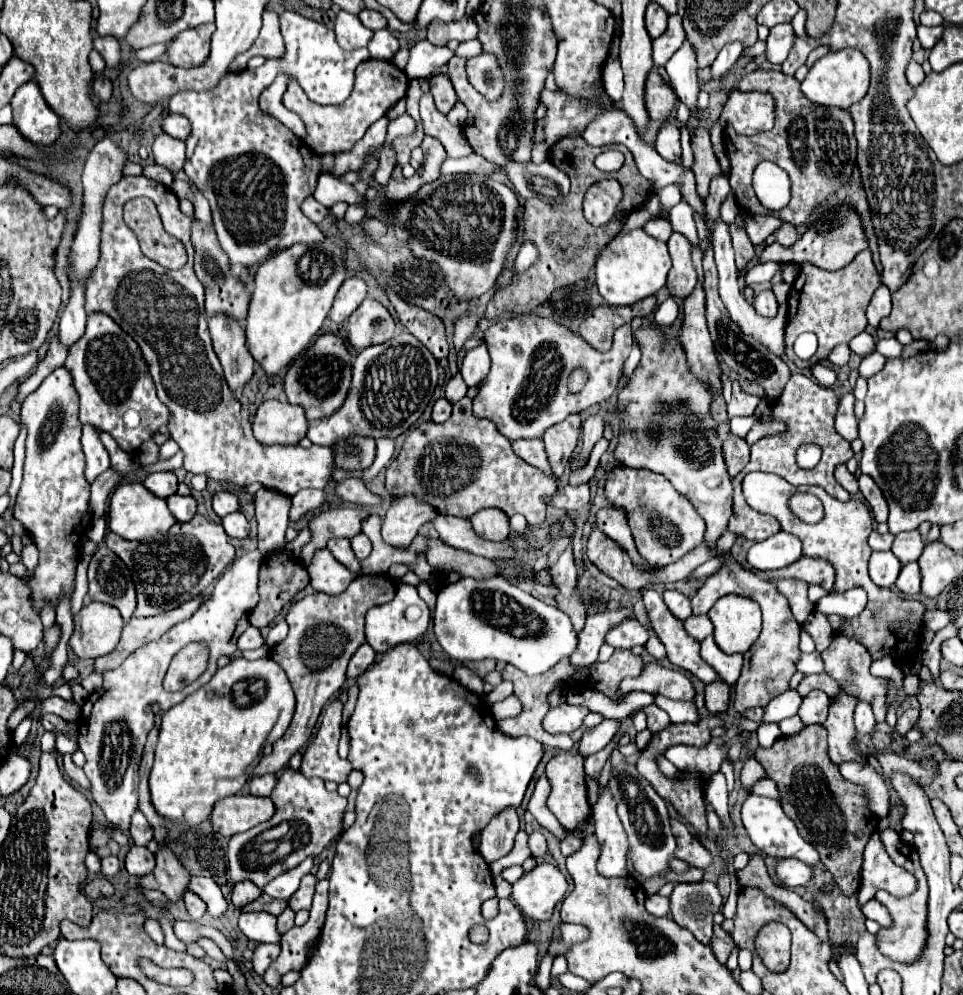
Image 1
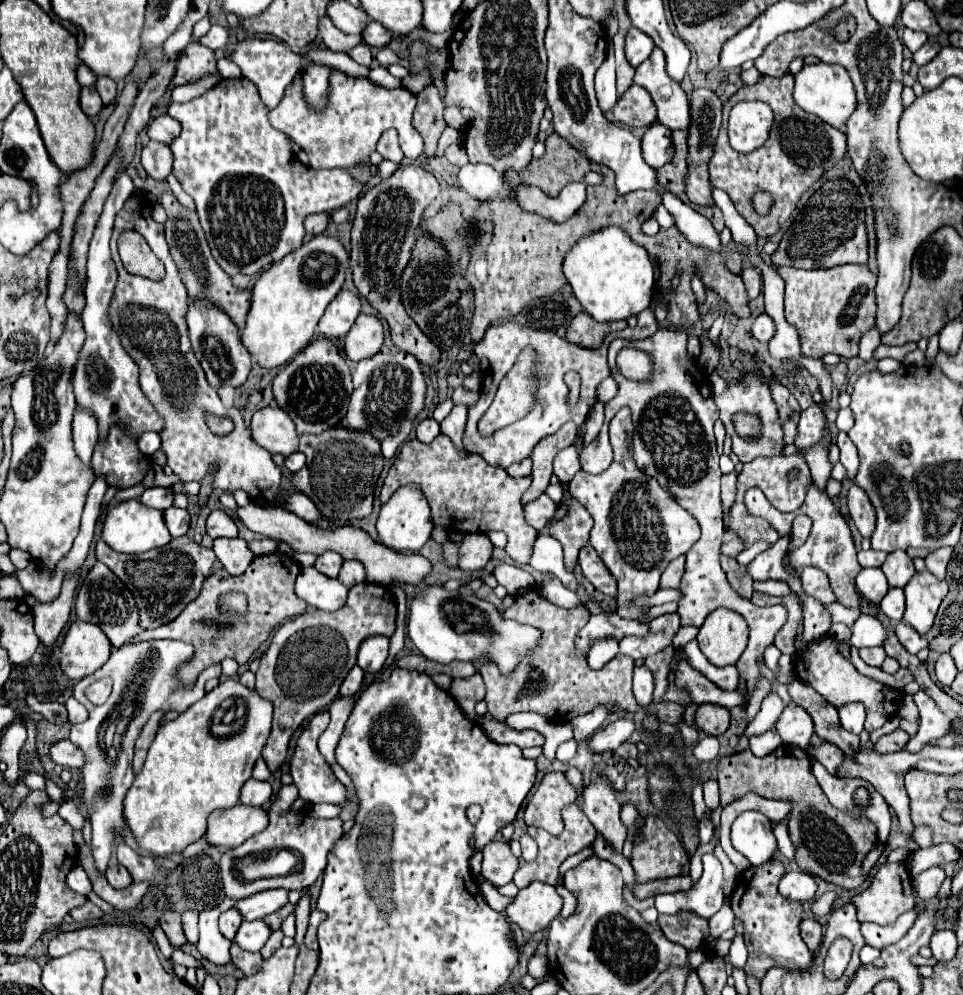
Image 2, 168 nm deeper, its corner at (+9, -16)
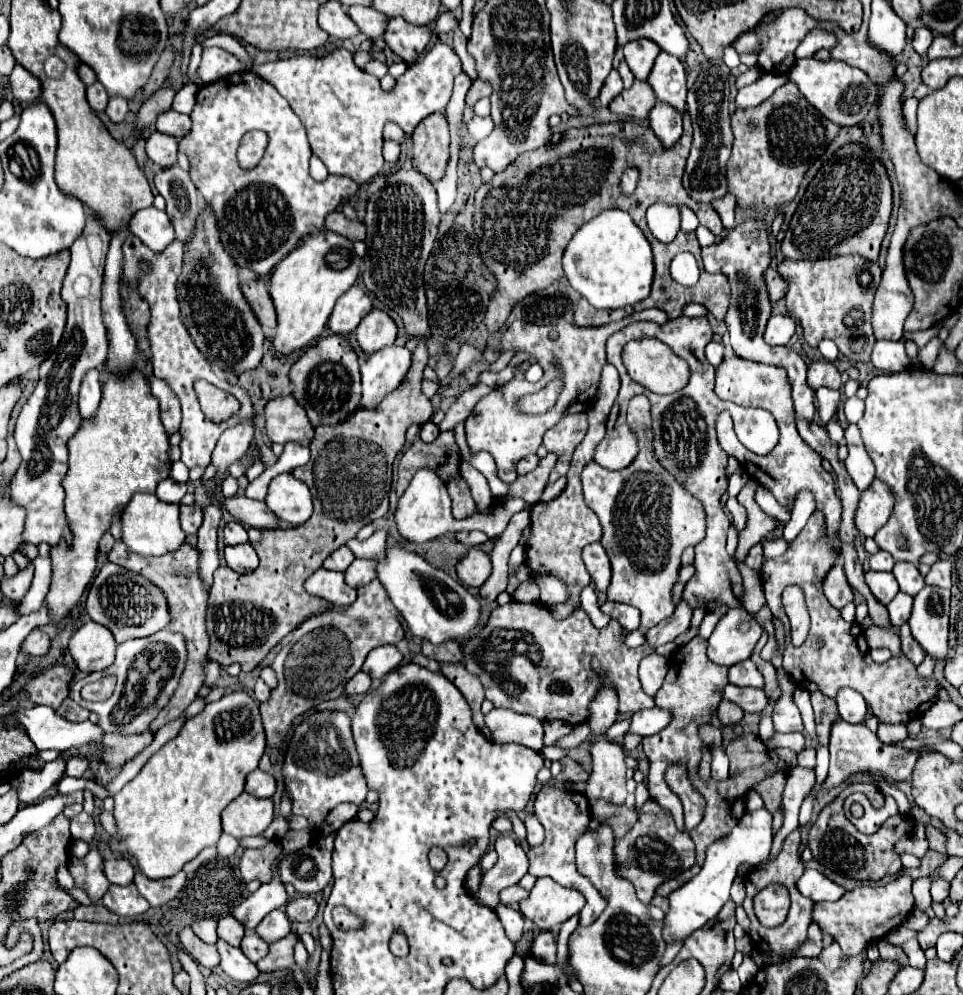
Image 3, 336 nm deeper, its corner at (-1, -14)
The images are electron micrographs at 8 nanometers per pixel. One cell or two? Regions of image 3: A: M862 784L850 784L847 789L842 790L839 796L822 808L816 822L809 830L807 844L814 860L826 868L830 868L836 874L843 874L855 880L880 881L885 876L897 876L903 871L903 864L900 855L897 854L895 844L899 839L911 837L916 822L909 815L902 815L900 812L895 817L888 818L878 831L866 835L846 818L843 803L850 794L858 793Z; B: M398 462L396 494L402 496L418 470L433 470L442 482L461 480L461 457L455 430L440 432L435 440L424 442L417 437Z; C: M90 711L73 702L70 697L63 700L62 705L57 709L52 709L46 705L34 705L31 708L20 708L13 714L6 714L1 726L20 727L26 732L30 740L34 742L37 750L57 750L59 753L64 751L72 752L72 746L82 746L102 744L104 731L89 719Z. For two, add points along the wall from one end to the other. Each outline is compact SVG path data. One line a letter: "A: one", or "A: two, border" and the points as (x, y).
A: one
B: one
C: two, border (55, 709), (57, 713), (71, 721), (87, 720)

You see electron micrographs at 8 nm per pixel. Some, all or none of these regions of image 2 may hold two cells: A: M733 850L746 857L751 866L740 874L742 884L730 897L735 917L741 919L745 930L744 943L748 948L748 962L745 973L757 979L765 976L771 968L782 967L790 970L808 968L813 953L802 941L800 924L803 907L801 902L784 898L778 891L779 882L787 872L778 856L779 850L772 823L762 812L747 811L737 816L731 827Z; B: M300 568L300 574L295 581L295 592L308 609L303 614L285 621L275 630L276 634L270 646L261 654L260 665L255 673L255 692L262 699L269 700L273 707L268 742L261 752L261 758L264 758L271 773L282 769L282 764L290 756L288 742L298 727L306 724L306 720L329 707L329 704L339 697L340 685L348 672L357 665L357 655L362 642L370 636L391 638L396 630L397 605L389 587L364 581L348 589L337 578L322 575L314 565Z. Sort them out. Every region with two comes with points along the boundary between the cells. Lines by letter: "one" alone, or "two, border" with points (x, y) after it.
A: two, border (777, 856), (767, 859), (759, 865), (751, 865)
B: two, border (349, 589), (345, 603), (338, 609), (330, 611), (312, 607), (308, 609)

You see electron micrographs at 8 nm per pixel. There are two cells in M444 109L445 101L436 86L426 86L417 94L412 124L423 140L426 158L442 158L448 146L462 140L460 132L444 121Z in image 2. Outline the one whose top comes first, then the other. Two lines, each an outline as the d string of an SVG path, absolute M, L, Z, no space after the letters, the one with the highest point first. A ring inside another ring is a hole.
M426 86L417 94L412 124L423 140L423 154L426 158L435 158L438 139L447 127L443 117L444 109L445 101L436 86Z
M447 125L447 127L443 130L442 134L440 135L439 143L437 144L437 154L435 158L442 158L444 152L448 146L455 143L456 141L461 141L462 138L460 137L460 132L453 127Z

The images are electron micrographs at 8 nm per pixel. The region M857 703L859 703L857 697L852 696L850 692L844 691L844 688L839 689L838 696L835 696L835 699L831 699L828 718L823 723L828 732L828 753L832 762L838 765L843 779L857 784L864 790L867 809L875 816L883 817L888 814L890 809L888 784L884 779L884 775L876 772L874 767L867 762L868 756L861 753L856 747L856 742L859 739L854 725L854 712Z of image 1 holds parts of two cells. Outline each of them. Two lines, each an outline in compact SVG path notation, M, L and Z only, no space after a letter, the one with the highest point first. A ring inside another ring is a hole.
M840 688L838 696L831 699L828 718L823 726L828 732L828 753L835 765L843 763L867 764L867 755L861 753L856 742L859 739L854 725L857 697Z
M843 763L838 767L844 780L857 784L864 790L866 806L869 811L878 817L888 814L890 793L882 773L876 772L869 763Z

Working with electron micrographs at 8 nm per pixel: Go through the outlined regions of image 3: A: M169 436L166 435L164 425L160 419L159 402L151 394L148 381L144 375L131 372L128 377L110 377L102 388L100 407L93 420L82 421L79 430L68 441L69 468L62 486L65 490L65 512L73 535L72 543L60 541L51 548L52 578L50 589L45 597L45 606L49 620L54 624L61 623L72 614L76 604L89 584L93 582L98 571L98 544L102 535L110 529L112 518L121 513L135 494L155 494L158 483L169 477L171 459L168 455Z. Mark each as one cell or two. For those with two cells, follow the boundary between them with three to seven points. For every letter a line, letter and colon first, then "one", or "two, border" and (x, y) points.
A: one

